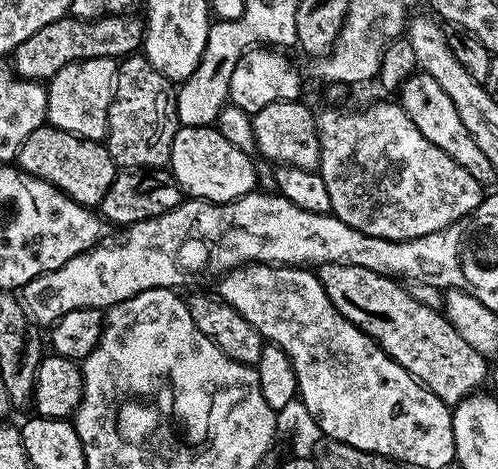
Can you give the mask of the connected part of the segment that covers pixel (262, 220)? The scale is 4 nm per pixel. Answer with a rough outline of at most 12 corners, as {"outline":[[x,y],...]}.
{"outline":[[255,190],[189,197],[20,289],[31,321],[188,273],[360,265],[443,290],[467,218],[416,239]]}

